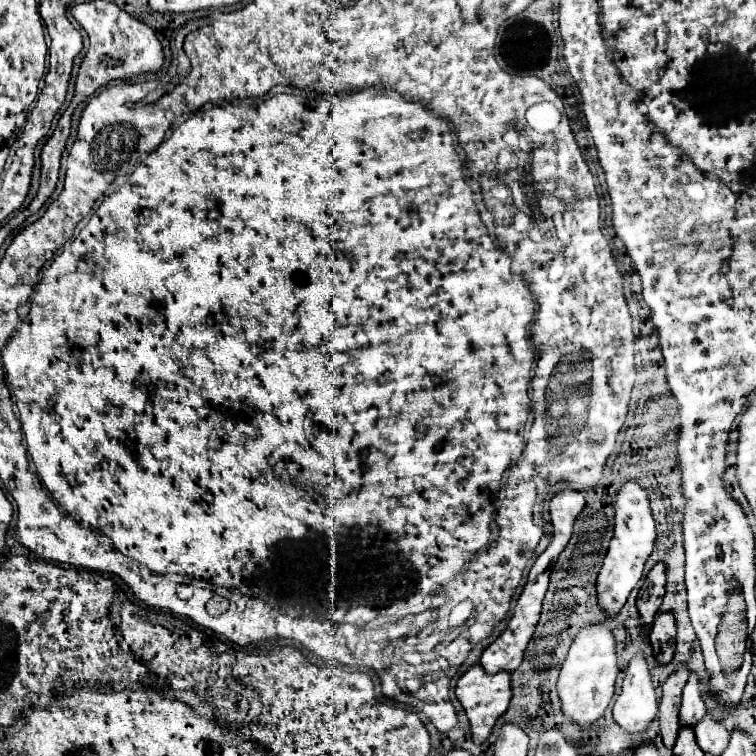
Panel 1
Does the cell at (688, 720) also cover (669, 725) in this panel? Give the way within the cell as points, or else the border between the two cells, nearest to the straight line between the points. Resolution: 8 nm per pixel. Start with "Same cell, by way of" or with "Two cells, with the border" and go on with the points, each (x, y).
Two cells, with the border (681, 725), (679, 719), (681, 697), (684, 686), (686, 685), (686, 682), (688, 681), (691, 672)

